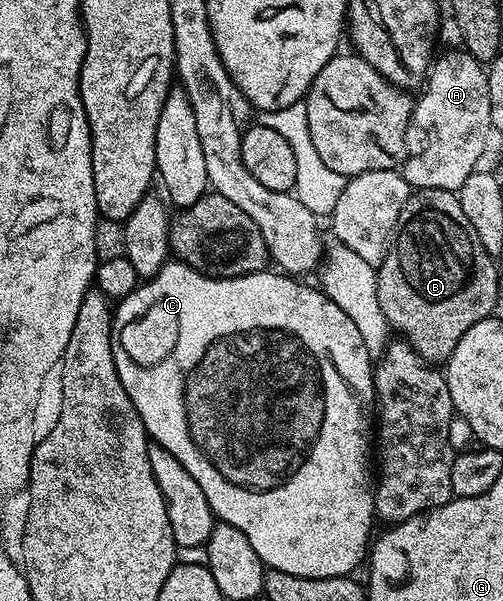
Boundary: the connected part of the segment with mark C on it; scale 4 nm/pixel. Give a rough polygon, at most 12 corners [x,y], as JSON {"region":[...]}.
{"region":[[319,287],[115,305],[151,443],[268,568],[361,567],[374,358]]}

